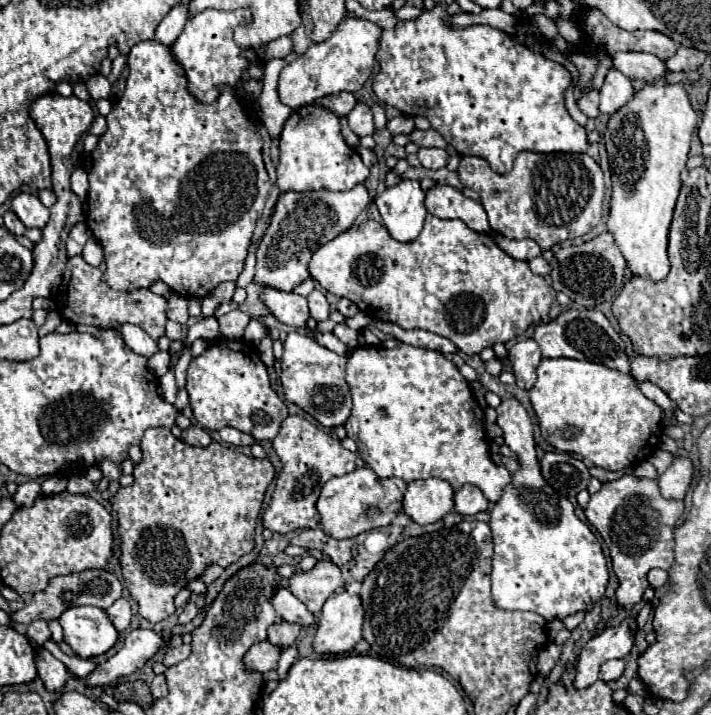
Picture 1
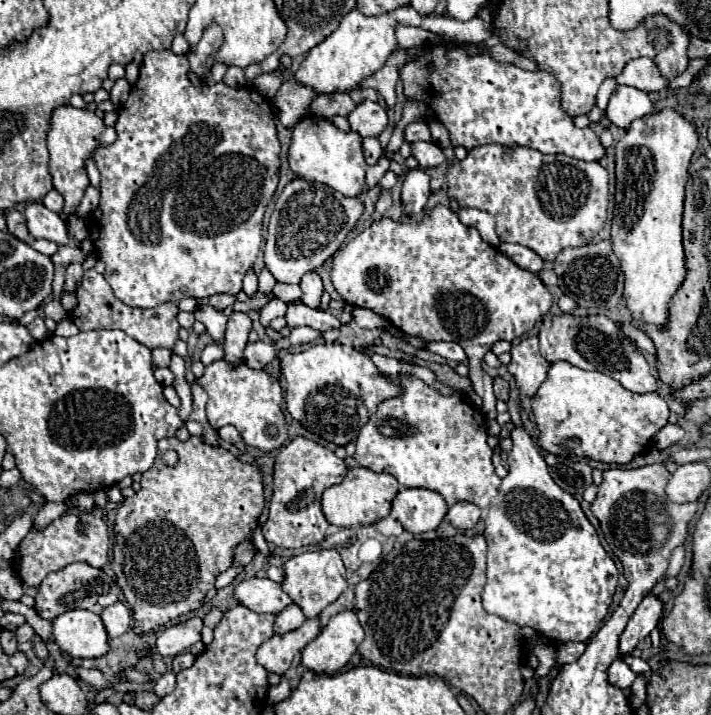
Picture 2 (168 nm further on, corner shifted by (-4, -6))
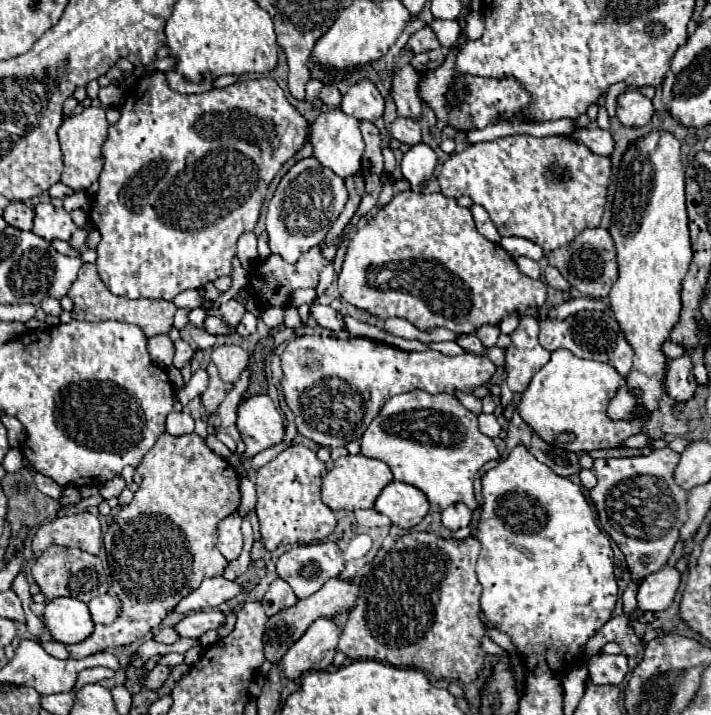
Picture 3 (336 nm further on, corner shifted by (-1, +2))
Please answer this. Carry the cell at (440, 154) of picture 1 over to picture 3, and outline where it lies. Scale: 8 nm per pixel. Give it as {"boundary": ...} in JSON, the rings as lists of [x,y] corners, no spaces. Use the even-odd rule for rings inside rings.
{"boundary":[[[396,117],[390,125],[390,135],[406,145],[416,145],[422,141],[420,125],[410,117]]]}

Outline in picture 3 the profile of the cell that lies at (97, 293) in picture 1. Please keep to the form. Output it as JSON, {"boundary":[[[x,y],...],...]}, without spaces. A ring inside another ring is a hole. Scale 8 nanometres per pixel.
{"boundary":[[[82,265],[78,279],[74,281],[74,285],[68,291],[68,297],[74,303],[72,309],[72,319],[84,319],[84,321],[106,321],[106,319],[114,319],[120,323],[132,323],[138,325],[146,337],[154,337],[160,333],[168,333],[172,329],[172,317],[176,311],[176,305],[172,301],[164,301],[164,299],[124,299],[118,297],[114,293],[110,293],[110,289],[102,283],[102,279],[96,273],[96,265]]]}

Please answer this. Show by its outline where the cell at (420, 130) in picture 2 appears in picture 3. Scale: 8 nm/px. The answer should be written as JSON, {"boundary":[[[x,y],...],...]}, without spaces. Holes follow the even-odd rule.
{"boundary":[[[404,65],[394,71],[392,75],[392,99],[398,107],[400,117],[418,119],[422,113],[420,97],[418,97],[418,73],[412,65]]]}

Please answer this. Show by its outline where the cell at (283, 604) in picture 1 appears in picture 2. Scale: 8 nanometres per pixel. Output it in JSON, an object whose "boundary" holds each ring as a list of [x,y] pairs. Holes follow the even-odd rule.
{"boundary":[[[247,579],[235,587],[235,599],[255,613],[279,615],[287,605],[293,605],[291,597],[271,579]]]}

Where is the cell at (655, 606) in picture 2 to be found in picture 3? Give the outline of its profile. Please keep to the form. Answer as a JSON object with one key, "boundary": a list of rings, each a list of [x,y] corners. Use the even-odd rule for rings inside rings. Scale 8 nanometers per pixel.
{"boundary":[[[664,565],[656,573],[648,575],[638,589],[638,607],[642,611],[664,611],[672,605],[680,585],[680,571]]]}

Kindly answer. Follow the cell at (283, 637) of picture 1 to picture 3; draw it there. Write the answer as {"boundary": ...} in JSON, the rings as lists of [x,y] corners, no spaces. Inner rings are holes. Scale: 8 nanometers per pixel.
{"boundary":[[[276,577],[268,591],[262,597],[262,607],[266,611],[266,615],[274,615],[278,613],[282,607],[290,607],[298,601],[298,597],[292,593],[292,587],[286,581],[280,581],[280,577]]]}

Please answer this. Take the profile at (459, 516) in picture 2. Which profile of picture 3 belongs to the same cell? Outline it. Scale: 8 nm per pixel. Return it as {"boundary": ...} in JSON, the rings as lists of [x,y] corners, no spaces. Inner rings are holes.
{"boundary":[[[454,503],[442,511],[442,525],[450,531],[458,531],[462,527],[468,527],[470,519],[472,519],[472,511],[464,503]]]}

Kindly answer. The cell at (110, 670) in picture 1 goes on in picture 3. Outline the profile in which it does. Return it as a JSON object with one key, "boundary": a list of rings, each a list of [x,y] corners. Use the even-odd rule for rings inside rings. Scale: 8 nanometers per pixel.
{"boundary":[[[194,611],[186,615],[178,625],[176,631],[180,637],[200,637],[206,631],[216,631],[226,621],[226,615],[222,611]]]}

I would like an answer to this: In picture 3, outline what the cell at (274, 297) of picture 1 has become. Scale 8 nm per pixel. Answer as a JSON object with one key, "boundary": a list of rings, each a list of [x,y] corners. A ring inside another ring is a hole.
{"boundary":[[[314,303],[310,307],[314,319],[318,321],[318,325],[330,329],[330,331],[340,331],[344,327],[344,319],[338,311],[334,311],[330,305],[320,305],[320,303]]]}

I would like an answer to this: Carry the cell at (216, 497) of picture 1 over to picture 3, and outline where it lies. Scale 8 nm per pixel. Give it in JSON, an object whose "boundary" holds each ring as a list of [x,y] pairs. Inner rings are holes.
{"boundary":[[[164,433],[148,451],[144,461],[136,467],[136,471],[142,475],[142,483],[134,493],[134,499],[130,505],[118,511],[104,535],[104,547],[112,571],[112,587],[120,599],[120,613],[110,625],[96,625],[92,635],[86,637],[82,643],[66,645],[66,651],[72,659],[84,659],[92,653],[130,645],[146,637],[178,605],[180,599],[198,589],[204,579],[222,577],[228,565],[228,561],[216,547],[216,525],[220,523],[220,519],[234,513],[240,505],[240,479],[232,465],[212,453],[206,447],[204,439],[200,439],[196,433],[180,437]]]}

